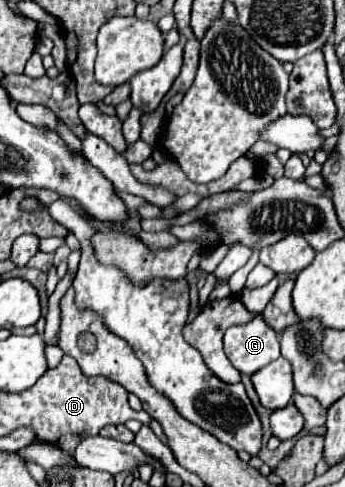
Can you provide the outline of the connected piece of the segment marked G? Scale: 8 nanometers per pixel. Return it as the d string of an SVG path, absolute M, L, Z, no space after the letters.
M261 315L247 325L229 327L223 341L227 359L245 375L253 375L279 357L279 339Z

